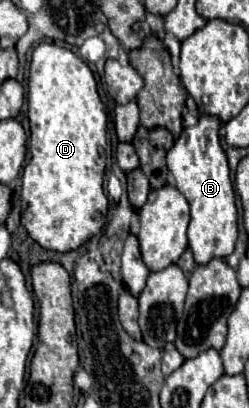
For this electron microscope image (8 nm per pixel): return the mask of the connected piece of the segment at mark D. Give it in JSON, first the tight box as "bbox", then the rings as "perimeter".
{"bbox":[21,42,109,252],"perimeter":[[[43,42],[35,48],[31,66],[29,66],[29,88],[27,88],[27,102],[29,102],[29,122],[31,122],[31,162],[25,166],[23,172],[23,192],[21,202],[25,212],[21,212],[21,224],[29,232],[29,236],[47,250],[55,252],[71,252],[93,238],[105,224],[109,202],[103,192],[103,176],[107,168],[107,116],[103,102],[97,92],[97,82],[89,66],[77,58],[71,50]]]}

